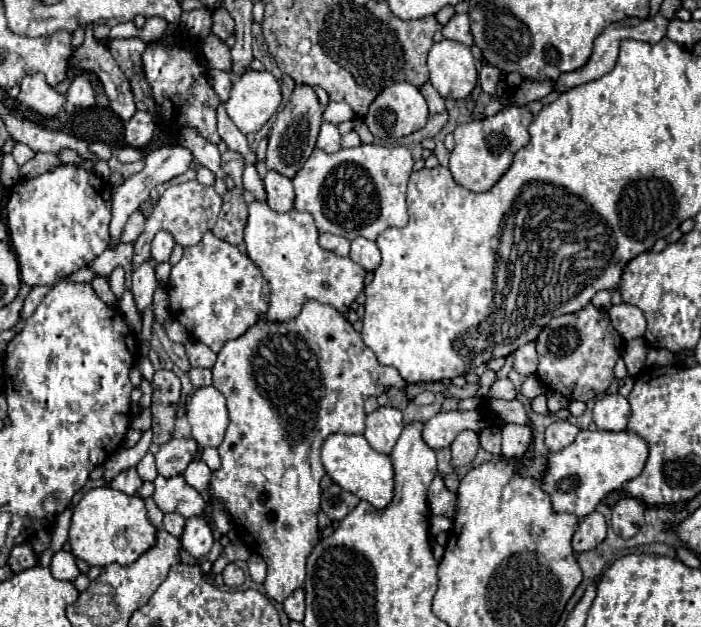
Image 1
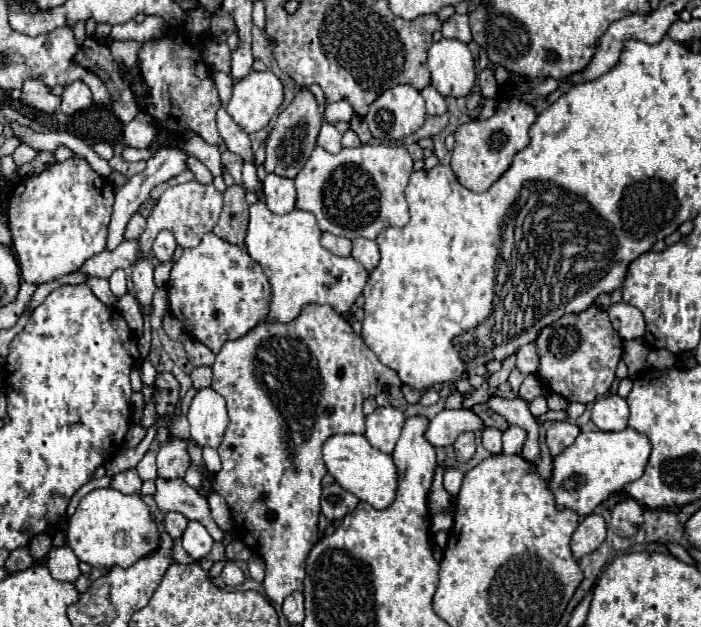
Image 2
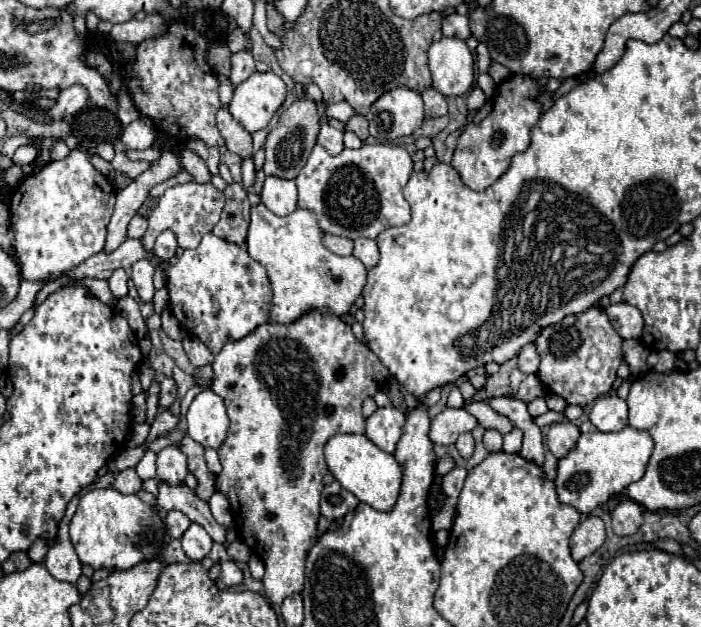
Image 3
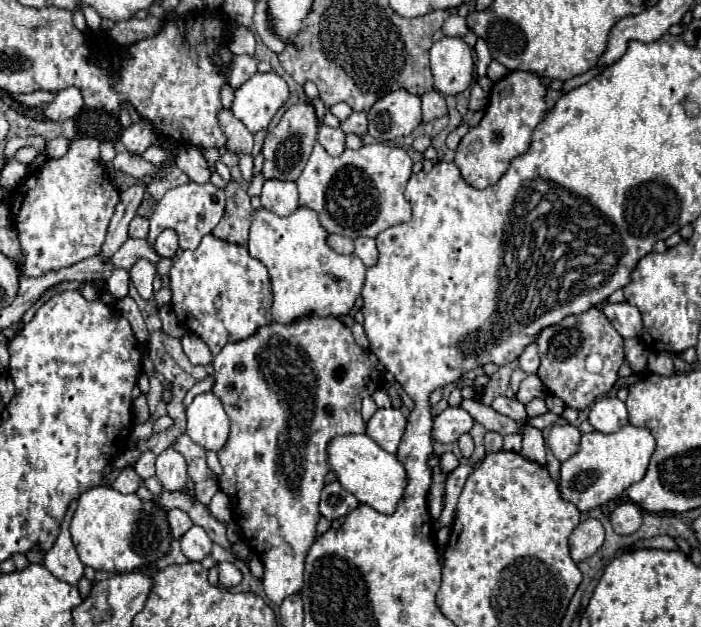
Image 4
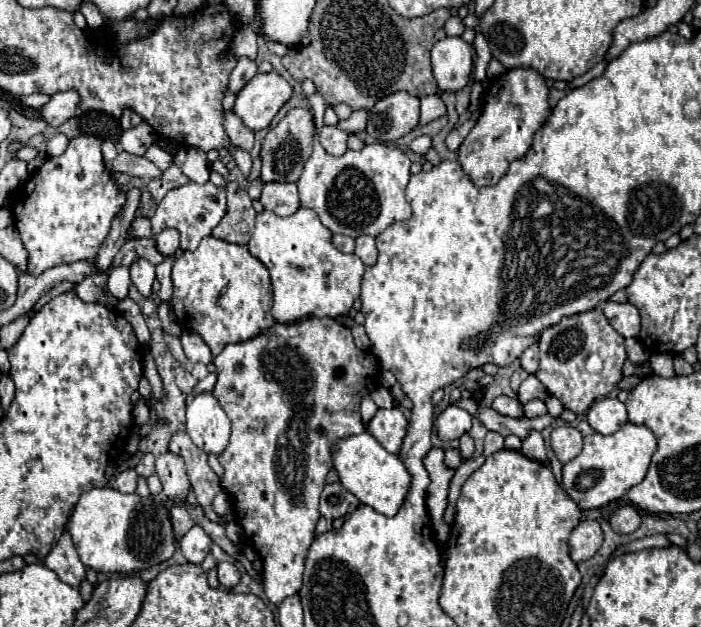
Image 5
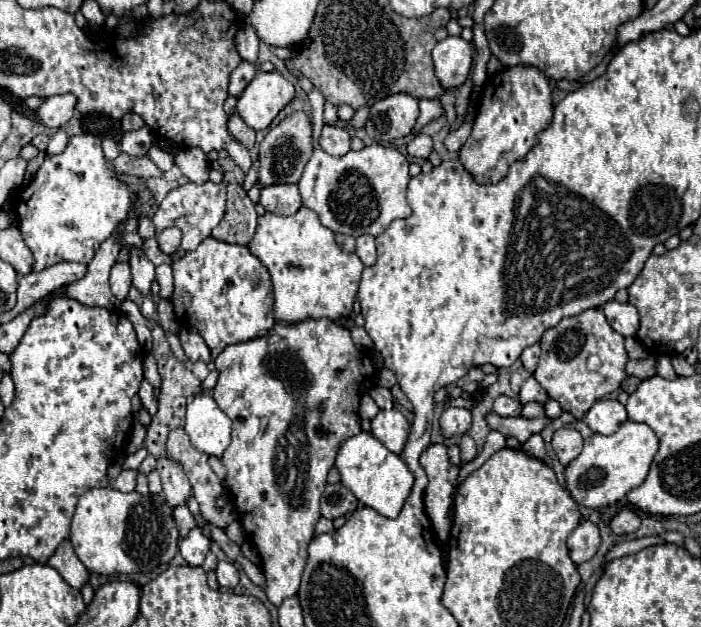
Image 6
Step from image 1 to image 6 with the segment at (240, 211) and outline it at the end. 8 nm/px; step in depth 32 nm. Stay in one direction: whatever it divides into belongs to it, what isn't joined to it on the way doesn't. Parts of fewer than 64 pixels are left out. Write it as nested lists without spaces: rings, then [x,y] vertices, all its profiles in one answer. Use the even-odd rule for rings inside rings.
[[[228,184],[228,204],[222,222],[212,230],[212,238],[228,244],[250,244],[256,232],[258,214],[240,184]]]

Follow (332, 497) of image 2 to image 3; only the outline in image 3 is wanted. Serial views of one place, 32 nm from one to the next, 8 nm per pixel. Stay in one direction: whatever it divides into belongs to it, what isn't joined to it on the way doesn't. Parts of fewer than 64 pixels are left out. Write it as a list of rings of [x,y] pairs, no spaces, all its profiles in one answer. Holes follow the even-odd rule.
[[[332,482],[324,486],[322,490],[322,500],[320,500],[320,510],[322,516],[328,520],[338,520],[352,512],[358,506],[358,498],[344,490],[338,482]]]

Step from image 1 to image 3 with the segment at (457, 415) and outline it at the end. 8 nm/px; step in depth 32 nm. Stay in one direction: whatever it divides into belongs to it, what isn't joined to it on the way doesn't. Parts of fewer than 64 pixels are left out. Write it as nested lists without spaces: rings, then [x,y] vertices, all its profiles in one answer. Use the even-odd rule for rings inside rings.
[[[446,408],[432,420],[430,440],[434,444],[454,444],[460,434],[470,432],[476,424],[476,418],[464,408]]]

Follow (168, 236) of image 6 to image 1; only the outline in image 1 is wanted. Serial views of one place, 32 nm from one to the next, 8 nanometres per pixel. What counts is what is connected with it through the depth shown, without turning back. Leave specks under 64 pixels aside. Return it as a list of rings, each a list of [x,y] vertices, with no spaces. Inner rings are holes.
[[[158,232],[154,236],[154,240],[152,240],[152,258],[156,262],[168,262],[174,244],[176,242],[172,240],[172,234],[170,232]]]

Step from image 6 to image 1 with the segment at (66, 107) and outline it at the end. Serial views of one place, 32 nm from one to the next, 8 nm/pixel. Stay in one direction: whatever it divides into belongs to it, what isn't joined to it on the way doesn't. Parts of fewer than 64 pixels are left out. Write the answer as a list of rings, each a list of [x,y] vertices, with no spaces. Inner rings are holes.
[[[84,72],[82,76],[74,78],[72,86],[64,94],[66,96],[66,102],[64,102],[66,114],[74,114],[76,110],[84,110],[84,108],[90,108],[96,104],[96,96],[94,96],[94,90],[92,90],[88,78],[96,78],[96,74]]]

